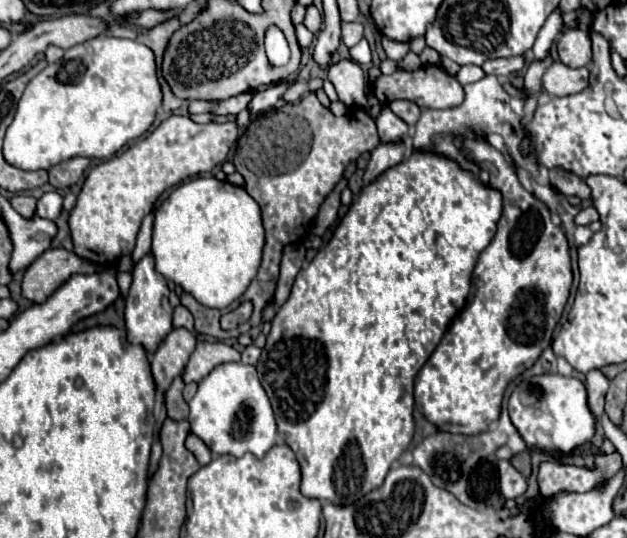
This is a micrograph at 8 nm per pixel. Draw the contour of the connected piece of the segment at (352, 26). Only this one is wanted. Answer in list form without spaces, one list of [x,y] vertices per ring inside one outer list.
[[[346,23],[341,24],[341,38],[348,49],[355,46],[363,37],[363,23]]]

